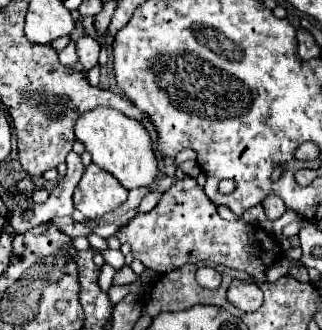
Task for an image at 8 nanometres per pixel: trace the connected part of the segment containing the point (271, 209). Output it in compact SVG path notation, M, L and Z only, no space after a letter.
M270 194L264 202L262 202L262 206L264 206L264 210L266 210L266 216L270 218L270 220L276 220L276 218L280 218L282 214L284 214L284 210L286 210L286 206L284 206L284 202L278 198L278 196L274 196L274 194Z

